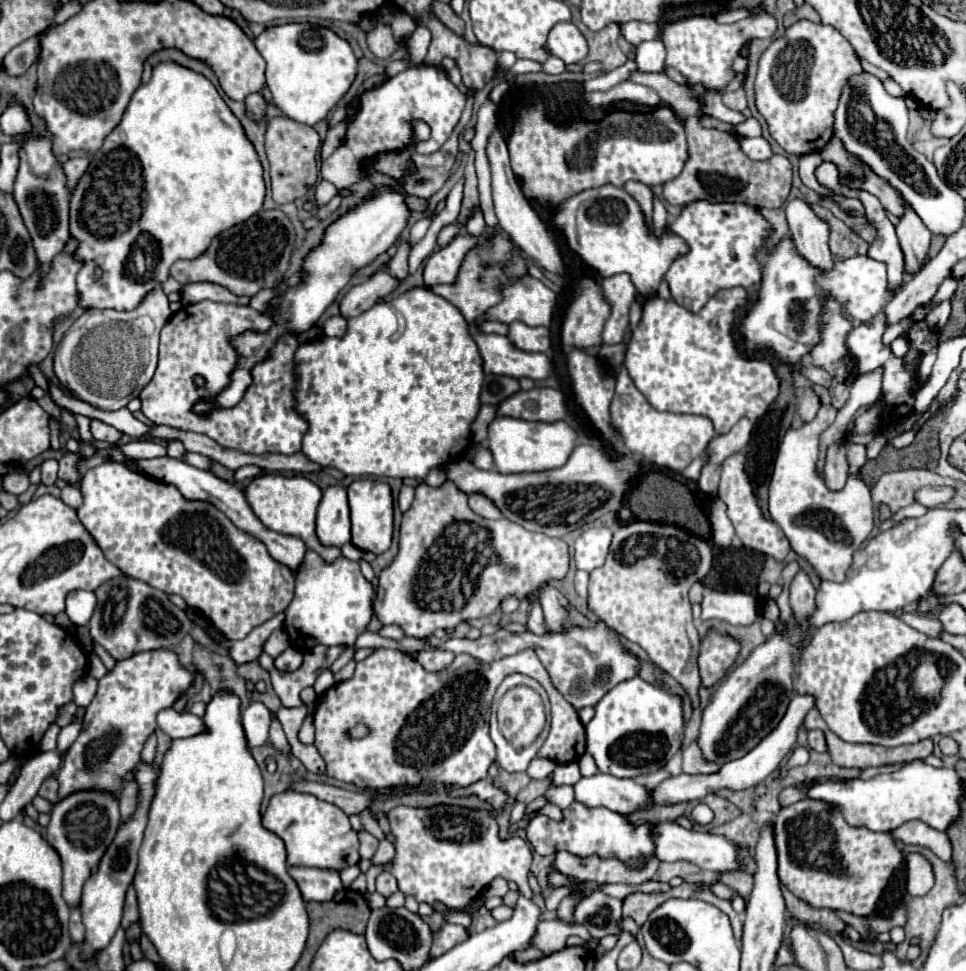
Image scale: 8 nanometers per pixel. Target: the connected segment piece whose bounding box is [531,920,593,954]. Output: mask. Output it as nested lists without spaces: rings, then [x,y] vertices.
[[[541,920],[537,924],[533,938],[531,938],[531,944],[535,948],[539,948],[543,954],[553,954],[553,952],[565,948],[565,938],[569,934],[581,936],[585,944],[589,944],[593,940],[593,936],[587,932],[585,926],[565,924],[565,922],[559,922],[559,920]]]

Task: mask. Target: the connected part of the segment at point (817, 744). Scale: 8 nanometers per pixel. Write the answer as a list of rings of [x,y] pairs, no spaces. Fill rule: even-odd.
[[[809,730],[809,746],[815,752],[827,752],[827,742],[825,742],[825,734],[821,730]]]

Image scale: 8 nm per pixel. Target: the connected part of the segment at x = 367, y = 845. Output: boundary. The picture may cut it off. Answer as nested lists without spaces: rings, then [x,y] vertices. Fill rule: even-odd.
[[[361,830],[359,832],[359,842],[361,842],[361,850],[359,850],[361,852],[361,858],[375,854],[375,850],[377,850],[377,838],[375,836],[371,836],[369,832]]]

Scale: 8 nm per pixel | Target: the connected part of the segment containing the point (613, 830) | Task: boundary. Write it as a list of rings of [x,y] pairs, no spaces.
[[[573,802],[563,810],[563,820],[551,820],[545,814],[535,814],[527,824],[527,840],[539,856],[551,856],[555,852],[569,852],[579,858],[599,856],[617,858],[627,868],[645,866],[649,858],[655,856],[655,832],[651,824],[635,826],[627,816],[607,810],[607,808],[587,808],[581,802]]]

